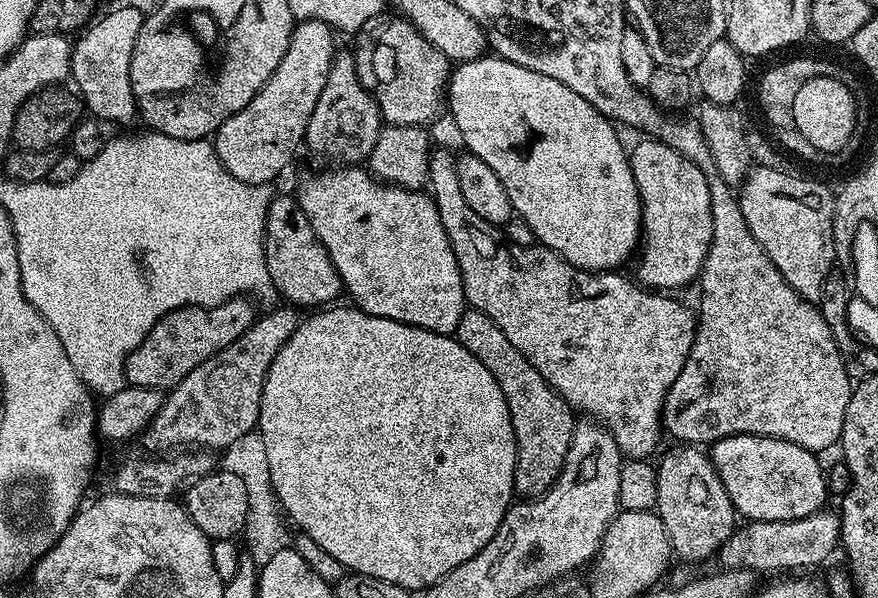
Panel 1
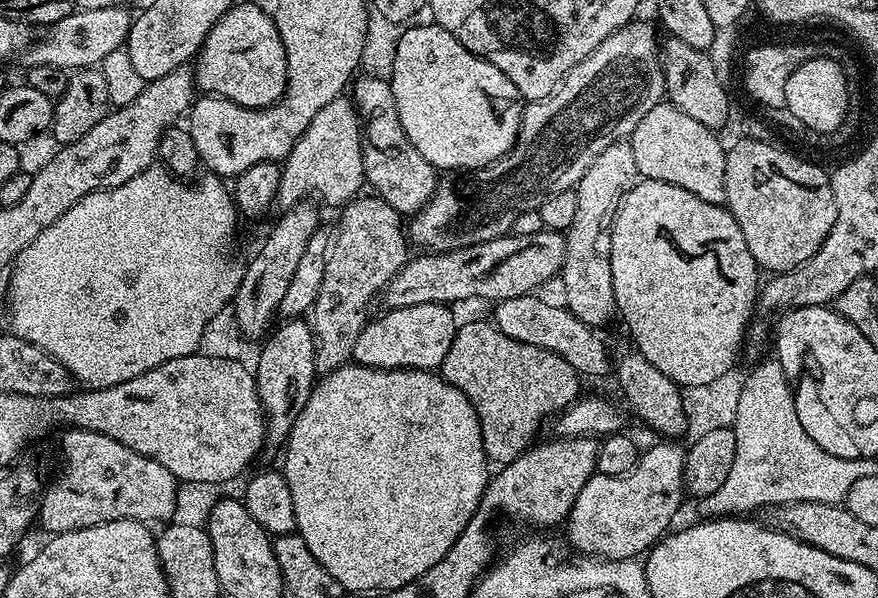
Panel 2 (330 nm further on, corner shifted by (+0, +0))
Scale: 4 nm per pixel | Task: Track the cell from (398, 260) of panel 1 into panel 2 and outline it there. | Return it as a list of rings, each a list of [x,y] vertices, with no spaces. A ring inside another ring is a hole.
[[[423,304],[422,306],[406,306],[405,308],[389,308],[381,311],[381,316],[369,319],[364,325],[362,334],[358,334],[358,342],[354,342],[352,360],[364,364],[368,368],[423,368],[439,369],[446,358],[446,350],[450,350],[450,342],[454,342],[454,334],[458,327],[458,319],[451,307],[446,304]]]

